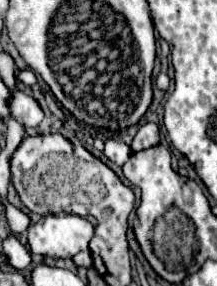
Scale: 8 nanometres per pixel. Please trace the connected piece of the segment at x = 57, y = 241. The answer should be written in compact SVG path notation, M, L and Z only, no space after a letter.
M47 215L41 221L29 225L27 229L27 241L31 253L53 257L53 259L73 259L79 251L85 251L89 245L89 239L93 235L93 225L79 215Z

